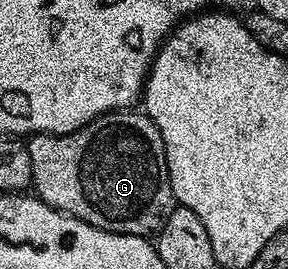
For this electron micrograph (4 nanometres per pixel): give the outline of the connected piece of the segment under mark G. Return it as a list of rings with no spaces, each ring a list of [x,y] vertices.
[[[114,112],[112,114],[103,114],[96,118],[95,121],[87,123],[81,130],[75,131],[74,134],[35,134],[28,139],[27,145],[29,155],[31,156],[31,176],[33,177],[32,189],[36,197],[41,198],[51,208],[61,210],[64,214],[75,216],[87,224],[91,224],[100,230],[110,230],[113,234],[130,234],[131,236],[156,235],[162,228],[166,220],[171,216],[175,208],[175,199],[171,180],[169,179],[169,169],[165,159],[165,145],[159,136],[159,128],[151,121],[149,115],[144,112]]]

